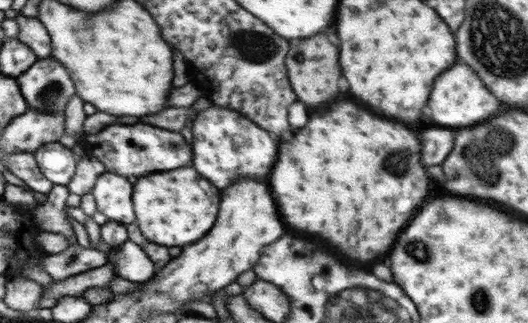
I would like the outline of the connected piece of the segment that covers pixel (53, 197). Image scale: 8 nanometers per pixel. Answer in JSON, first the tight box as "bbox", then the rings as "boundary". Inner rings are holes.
{"bbox":[28,184,74,246],"boundary":[[[54,184],[52,191],[47,194],[46,202],[31,207],[28,211],[42,231],[64,235],[70,240],[70,245],[74,246],[74,229],[66,218],[66,199],[70,197],[70,193],[68,186]]]}

